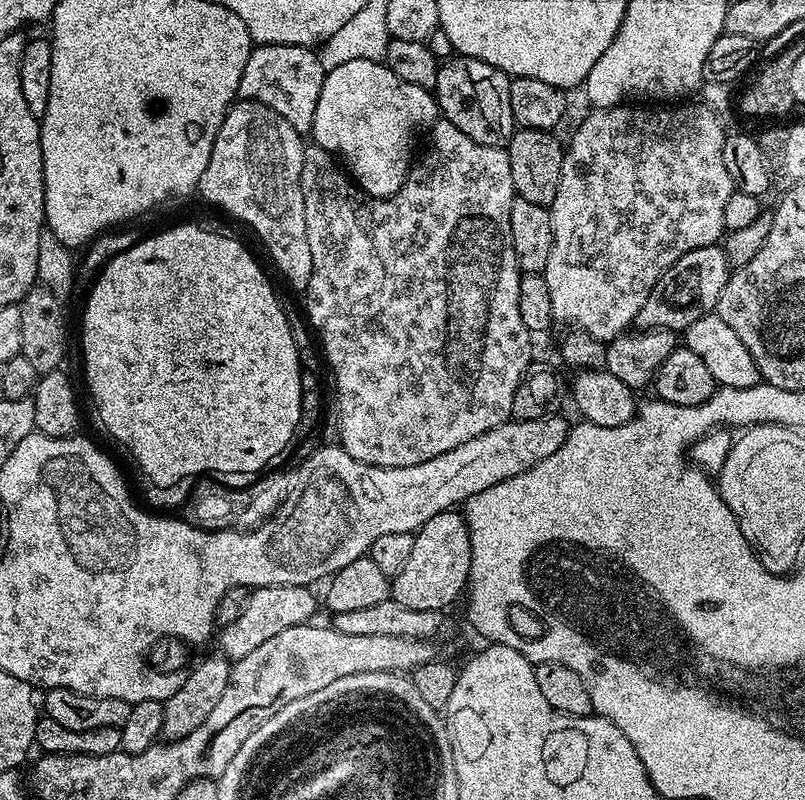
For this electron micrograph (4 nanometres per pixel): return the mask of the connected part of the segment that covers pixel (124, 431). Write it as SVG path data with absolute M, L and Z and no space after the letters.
M180 224L157 236L148 236L133 248L120 252L100 272L100 281L92 288L84 304L84 325L80 328L80 348L84 351L84 380L96 403L96 412L104 428L120 444L128 447L136 464L149 476L153 485L170 487L185 478L201 474L227 474L230 471L250 471L260 474L264 467L287 446L300 426L300 352L292 337L292 324L272 289L266 273L244 244L232 236L199 228L196 224Z

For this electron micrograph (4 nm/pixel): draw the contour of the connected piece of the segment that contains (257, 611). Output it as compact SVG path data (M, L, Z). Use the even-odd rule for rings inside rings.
M303 584L302 586L262 586L261 588L254 588L249 591L248 600L244 604L244 609L242 609L241 613L238 615L238 618L234 619L234 622L231 622L230 625L226 625L221 627L218 632L218 636L220 633L220 648L218 648L219 655L227 658L229 661L235 662L241 660L242 658L246 658L246 654L251 654L251 652L256 649L258 646L262 646L262 642L267 642L269 638L275 638L277 634L282 634L282 630L290 630L290 626L298 626L299 624L307 624L309 621L313 619L312 615L316 612L316 600L318 604L318 596L312 593L313 589L309 587L307 584Z

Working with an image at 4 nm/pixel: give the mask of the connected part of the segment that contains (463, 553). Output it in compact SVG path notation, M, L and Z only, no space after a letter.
M456 510L434 514L430 522L414 533L414 551L410 554L410 562L406 562L397 576L391 577L391 599L406 606L406 610L445 610L459 596L461 599L465 595L471 565L470 534L463 515Z

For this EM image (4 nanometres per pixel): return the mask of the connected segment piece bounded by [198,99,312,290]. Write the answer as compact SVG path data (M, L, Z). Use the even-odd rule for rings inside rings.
M237 99L228 110L222 126L216 135L214 150L210 162L200 179L198 196L209 200L216 208L229 212L236 220L241 220L246 227L264 243L270 259L276 263L278 271L292 288L307 289L312 273L310 262L310 241L306 239L306 206L302 202L300 175L306 147L305 137L286 118L274 114L270 106L260 104L257 100Z

